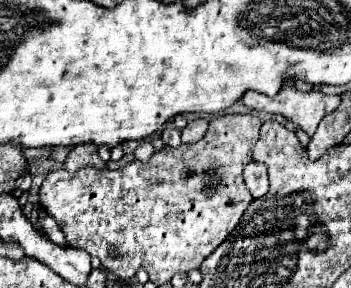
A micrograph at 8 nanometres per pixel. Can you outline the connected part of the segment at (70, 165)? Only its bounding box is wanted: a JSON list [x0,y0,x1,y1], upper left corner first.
[64,144,106,172]

